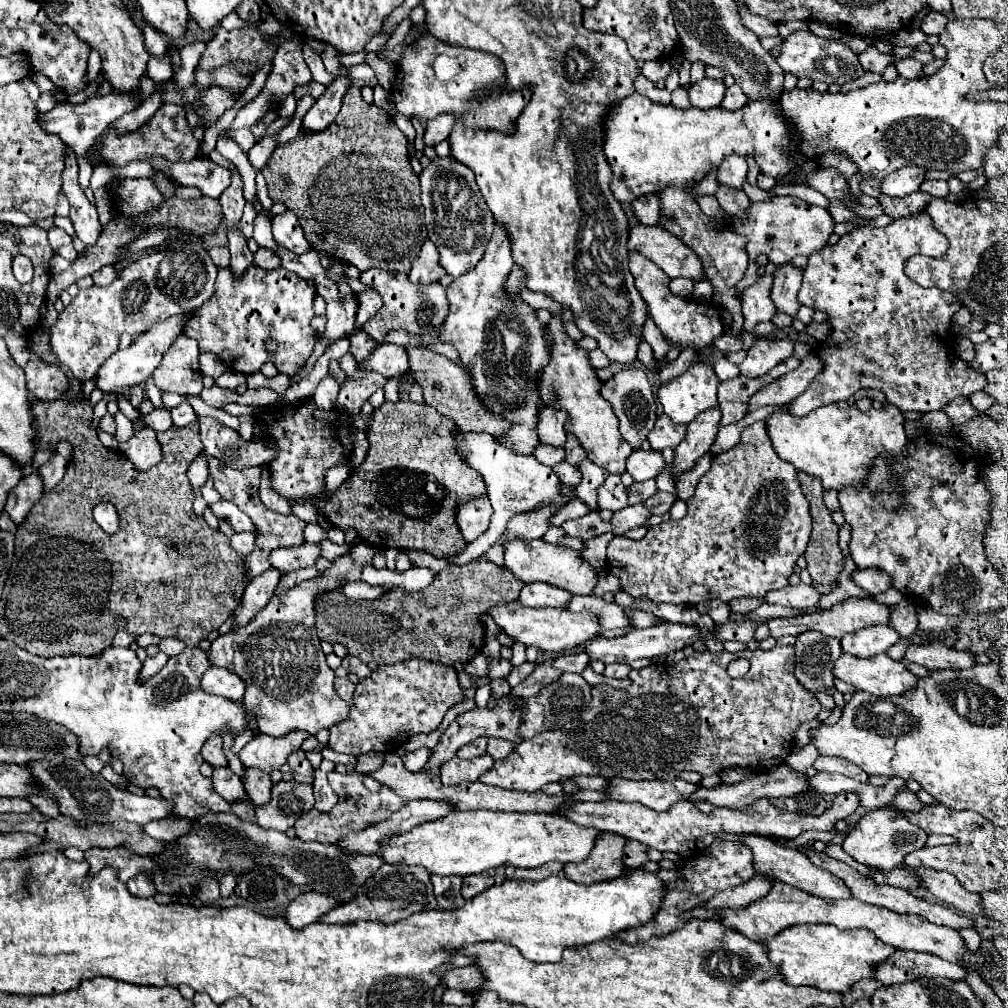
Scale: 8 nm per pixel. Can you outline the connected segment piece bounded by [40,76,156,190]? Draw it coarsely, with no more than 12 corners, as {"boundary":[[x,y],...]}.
{"boundary":[[150,76],[134,92],[92,94],[40,114],[40,126],[74,148],[80,186],[94,166],[88,148],[120,116],[156,92]]}

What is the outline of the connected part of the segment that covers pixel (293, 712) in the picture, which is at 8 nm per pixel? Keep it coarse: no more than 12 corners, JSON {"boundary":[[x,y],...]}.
{"boundary":[[360,542],[208,648],[244,680],[258,732],[348,716],[316,634],[326,590],[360,580]]}

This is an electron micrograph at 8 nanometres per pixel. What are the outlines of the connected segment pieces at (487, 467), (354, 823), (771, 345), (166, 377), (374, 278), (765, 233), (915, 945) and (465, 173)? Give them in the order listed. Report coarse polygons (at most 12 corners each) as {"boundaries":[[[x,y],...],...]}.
{"boundaries":[[[454,430],[456,452],[484,478],[488,532],[450,562],[494,546],[512,516],[566,502],[558,476],[492,434]],[[332,772],[332,812],[308,810],[296,836],[338,844],[390,818],[404,798],[360,772]],[[758,336],[740,364],[756,378],[784,362],[794,350],[788,338]],[[180,334],[152,378],[160,390],[200,394],[196,340]],[[368,270],[360,282],[384,306],[362,326],[378,344],[392,330],[432,334],[448,316],[440,284]],[[794,196],[752,202],[750,258],[776,266],[824,248],[834,220]],[[786,882],[726,926],[764,942],[794,924],[866,928],[902,950],[948,962],[968,954],[960,934],[856,898],[812,896]],[[452,156],[420,174],[428,238],[460,278],[494,226],[472,170]]]}

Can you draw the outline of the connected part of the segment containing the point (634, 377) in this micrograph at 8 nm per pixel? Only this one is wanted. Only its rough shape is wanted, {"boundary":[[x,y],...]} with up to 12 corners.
{"boundary":[[626,368],[602,386],[620,434],[640,450],[656,422],[646,368]]}

